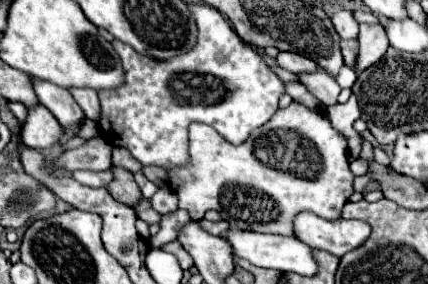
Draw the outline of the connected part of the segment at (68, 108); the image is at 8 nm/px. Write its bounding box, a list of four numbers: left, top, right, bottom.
[32,77,86,125]

